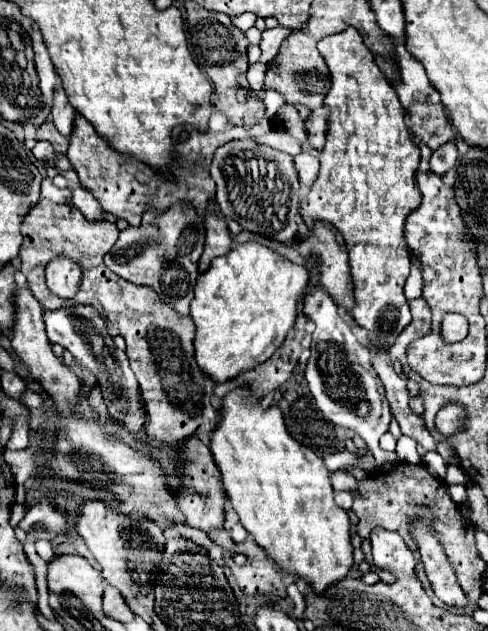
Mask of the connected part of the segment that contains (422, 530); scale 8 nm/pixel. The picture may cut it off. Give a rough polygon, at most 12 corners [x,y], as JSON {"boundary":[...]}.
{"boundary":[[425,520],[411,530],[435,596],[467,602],[457,576]]}

